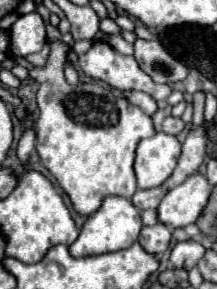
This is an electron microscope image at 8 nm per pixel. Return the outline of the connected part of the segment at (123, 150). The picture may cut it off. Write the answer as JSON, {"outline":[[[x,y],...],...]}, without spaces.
{"outline":[[[49,42],[51,44],[51,54],[45,66],[33,68],[29,74],[39,82],[37,90],[37,140],[35,140],[35,150],[41,158],[41,164],[51,172],[51,176],[57,180],[61,190],[69,196],[73,208],[81,216],[93,214],[105,196],[123,196],[131,198],[137,190],[137,180],[133,172],[133,158],[135,158],[135,148],[139,140],[151,138],[155,134],[151,118],[137,106],[129,104],[123,96],[117,96],[109,86],[105,88],[99,82],[81,82],[77,86],[71,86],[65,76],[63,76],[63,64],[59,60],[59,52],[67,52],[69,46],[63,42]]]}

